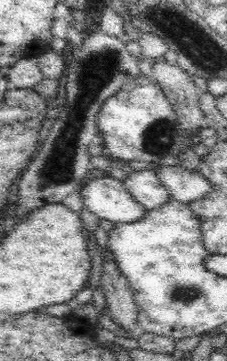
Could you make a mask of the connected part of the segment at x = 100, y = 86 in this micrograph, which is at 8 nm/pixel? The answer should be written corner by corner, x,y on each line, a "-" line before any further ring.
100,29
97,32
84,34
80,44
72,43
72,58
65,60
67,62
66,77
66,98
67,105
65,110
61,110
60,116
56,119
53,128
49,131
49,135
45,140
45,144
41,146
41,152
31,160
31,164
27,166
25,174
21,176
21,184
19,184
19,196
17,196
17,208
23,210
21,214
17,214
17,218
21,220
25,214
41,209
45,204
61,203
69,194
79,192
81,182
85,178
86,173
91,169
88,146
97,142
98,134
97,112
99,112
103,102
112,94
115,94
126,82
133,80
141,75
138,64
140,60
131,55
125,47
125,38
115,38
105,34

